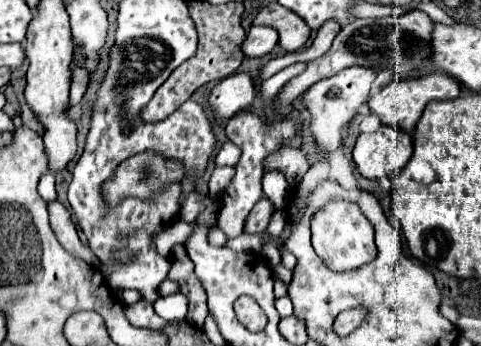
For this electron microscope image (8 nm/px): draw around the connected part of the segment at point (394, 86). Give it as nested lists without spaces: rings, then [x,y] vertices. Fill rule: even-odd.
[[[429,73],[423,77],[412,77],[407,79],[393,80],[393,83],[385,85],[381,91],[373,93],[367,101],[367,107],[373,115],[377,115],[381,119],[381,123],[391,125],[391,127],[399,127],[403,131],[407,131],[409,135],[415,133],[415,125],[425,109],[425,105],[429,101],[439,101],[439,99],[455,99],[459,95],[461,87],[459,83],[443,73]]]

